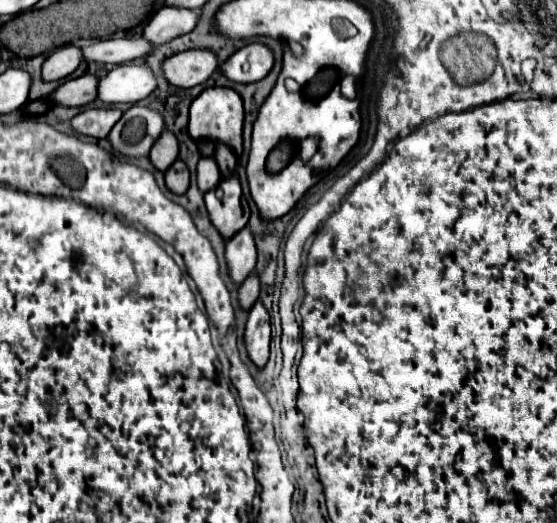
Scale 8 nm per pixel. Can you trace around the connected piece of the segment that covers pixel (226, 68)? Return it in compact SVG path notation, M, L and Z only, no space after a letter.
M248 44L240 50L236 50L226 62L220 64L222 74L240 84L250 84L262 80L274 64L272 52L264 44Z

